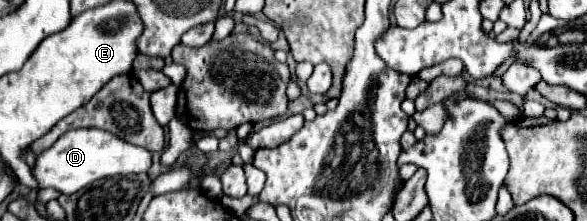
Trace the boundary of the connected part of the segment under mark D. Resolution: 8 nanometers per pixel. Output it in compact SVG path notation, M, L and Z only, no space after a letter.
M72 129L66 131L50 149L38 155L36 165L32 167L32 175L38 181L40 189L56 189L62 195L72 195L82 187L106 179L112 175L128 175L128 173L144 173L152 163L152 153L114 137L102 129Z

